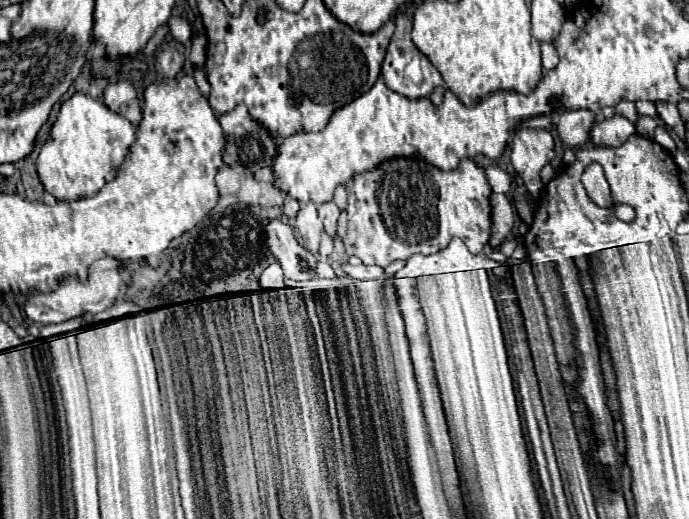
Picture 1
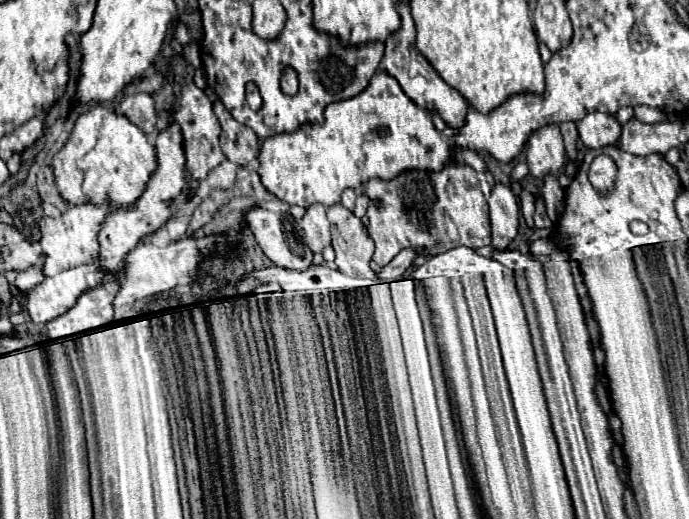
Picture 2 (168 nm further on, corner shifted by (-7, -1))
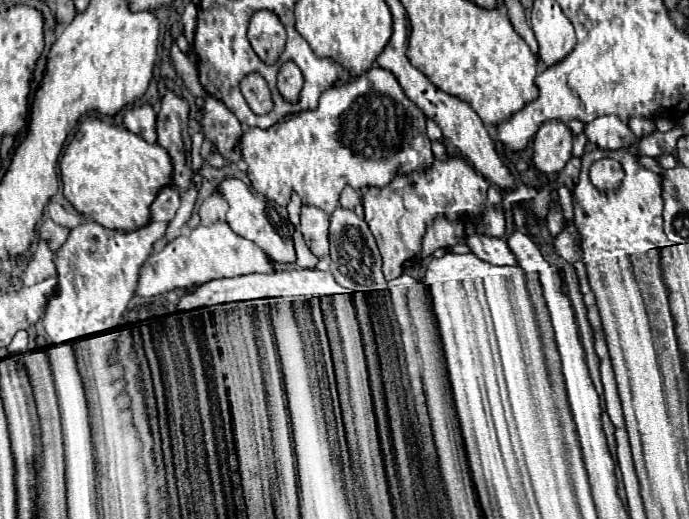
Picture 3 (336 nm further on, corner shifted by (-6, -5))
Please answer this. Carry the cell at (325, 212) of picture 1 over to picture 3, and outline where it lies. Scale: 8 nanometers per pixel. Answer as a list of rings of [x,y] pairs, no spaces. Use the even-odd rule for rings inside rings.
[[[339,207],[331,215],[329,241],[331,241],[331,273],[339,285],[351,291],[363,291],[363,293],[387,289],[387,281],[383,279],[383,273],[381,273],[379,249],[363,219],[359,219],[353,211]]]

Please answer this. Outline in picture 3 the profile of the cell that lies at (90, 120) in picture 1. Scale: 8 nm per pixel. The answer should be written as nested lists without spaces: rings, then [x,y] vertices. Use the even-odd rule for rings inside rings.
[[[95,116],[85,119],[63,151],[59,163],[63,195],[79,213],[91,215],[99,225],[133,231],[149,221],[149,205],[157,191],[169,183],[171,159],[163,147],[147,143],[123,126],[105,122]]]

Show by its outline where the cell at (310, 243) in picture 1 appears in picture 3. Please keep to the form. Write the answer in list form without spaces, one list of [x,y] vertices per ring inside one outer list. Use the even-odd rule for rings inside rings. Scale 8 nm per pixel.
[[[303,207],[301,209],[301,225],[299,225],[307,247],[313,255],[325,257],[329,255],[329,215],[319,207]]]

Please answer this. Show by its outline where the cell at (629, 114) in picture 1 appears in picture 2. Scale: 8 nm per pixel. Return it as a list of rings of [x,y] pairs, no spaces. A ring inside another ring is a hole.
[[[646,105],[638,106],[638,109],[636,109],[636,117],[638,117],[640,121],[648,124],[662,123],[668,120],[664,112]]]

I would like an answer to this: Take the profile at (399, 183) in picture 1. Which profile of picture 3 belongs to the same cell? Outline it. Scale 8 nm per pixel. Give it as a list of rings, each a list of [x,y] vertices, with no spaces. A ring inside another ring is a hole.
[[[449,157],[447,161],[435,159],[435,163],[429,167],[429,173],[397,175],[389,185],[381,189],[369,187],[363,193],[365,221],[381,251],[385,279],[395,279],[405,271],[403,261],[419,253],[421,237],[437,215],[445,215],[451,221],[461,215],[481,215],[487,201],[487,189],[489,183],[485,177],[459,157]]]

